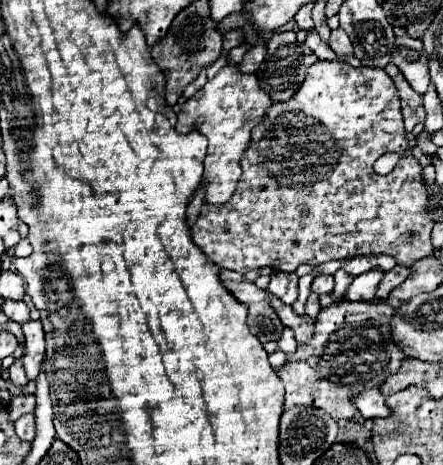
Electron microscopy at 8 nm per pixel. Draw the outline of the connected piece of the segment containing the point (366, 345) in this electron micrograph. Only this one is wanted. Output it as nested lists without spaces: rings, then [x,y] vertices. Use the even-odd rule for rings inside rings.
[[[343,301],[333,303],[315,319],[313,339],[299,343],[293,355],[277,371],[285,383],[285,407],[313,405],[321,407],[335,419],[351,419],[357,409],[351,405],[353,393],[367,387],[379,387],[387,373],[395,373],[403,361],[403,351],[391,341],[387,325],[393,307],[383,301]]]

